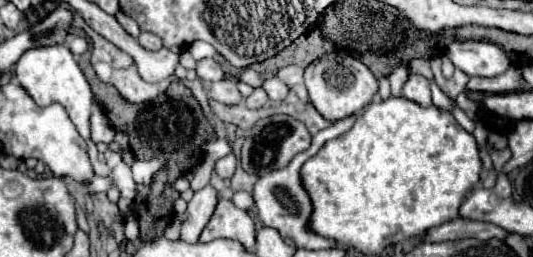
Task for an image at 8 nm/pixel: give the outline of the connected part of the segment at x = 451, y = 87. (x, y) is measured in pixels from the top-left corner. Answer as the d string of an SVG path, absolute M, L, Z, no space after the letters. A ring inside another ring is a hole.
M455 69L453 77L451 77L451 79L441 81L441 83L439 83L439 87L443 89L443 93L445 93L445 95L449 95L449 97L453 97L453 99L455 99L459 93L463 93L463 91L465 91L467 81L469 81L467 73L463 73L461 69Z

